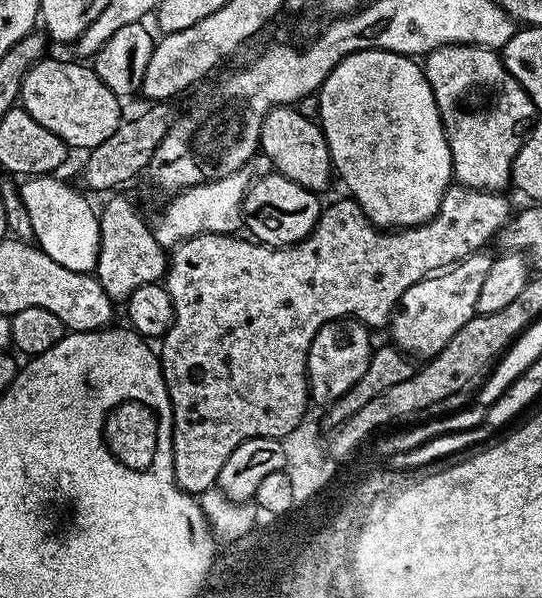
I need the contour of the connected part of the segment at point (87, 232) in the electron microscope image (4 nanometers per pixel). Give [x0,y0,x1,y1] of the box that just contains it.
[21,175,100,273]

